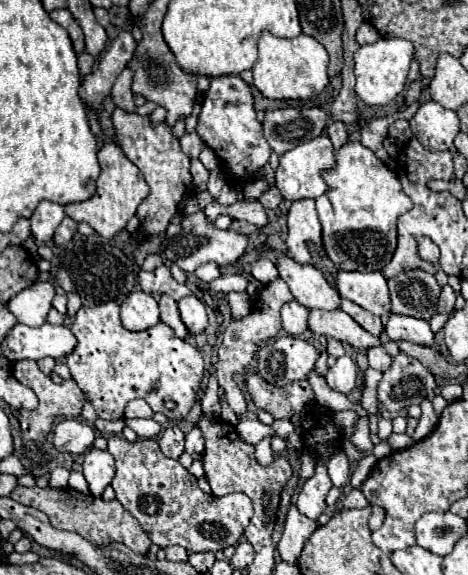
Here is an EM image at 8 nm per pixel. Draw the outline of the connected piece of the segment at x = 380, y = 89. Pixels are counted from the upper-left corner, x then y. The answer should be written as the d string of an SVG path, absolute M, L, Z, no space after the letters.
M378 39L372 45L362 45L354 53L354 73L356 73L356 95L370 107L388 105L406 85L410 59L414 55L414 47L406 39Z

